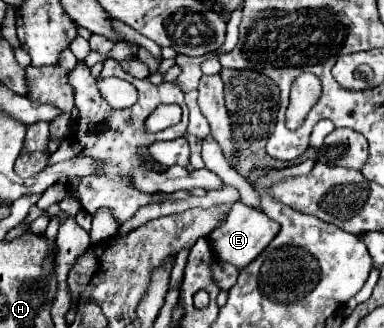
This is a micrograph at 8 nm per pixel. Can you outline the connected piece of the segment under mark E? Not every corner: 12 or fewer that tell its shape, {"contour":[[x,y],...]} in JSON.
{"contour":[[236,202],[212,252],[240,270],[278,234],[264,212]]}

